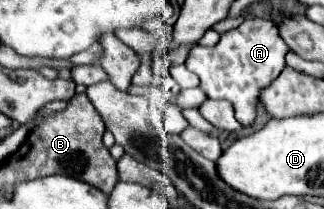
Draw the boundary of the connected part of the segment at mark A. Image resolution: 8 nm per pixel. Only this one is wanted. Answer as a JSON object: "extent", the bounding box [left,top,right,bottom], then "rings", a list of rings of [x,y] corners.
{"extent":[185,19,287,125],"rings":[[[245,19],[237,29],[221,35],[213,47],[195,45],[189,51],[185,67],[199,75],[201,89],[209,99],[227,99],[235,105],[235,117],[241,125],[249,125],[255,117],[259,91],[267,87],[285,67],[287,45],[277,35],[277,27],[265,19]]]}

